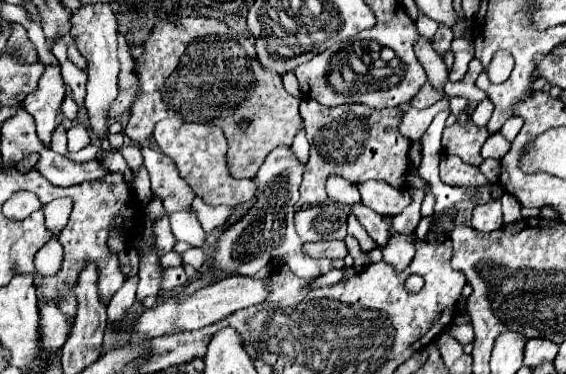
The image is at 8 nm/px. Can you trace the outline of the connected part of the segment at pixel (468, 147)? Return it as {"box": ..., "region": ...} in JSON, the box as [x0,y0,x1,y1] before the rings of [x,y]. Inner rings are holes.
{"box":[441,117,491,167],"region":[[[469,117],[467,123],[455,123],[455,125],[443,129],[443,137],[441,137],[443,153],[457,155],[465,163],[479,167],[483,163],[481,147],[489,137],[491,137],[491,133],[487,131],[487,127],[475,125]]]}

